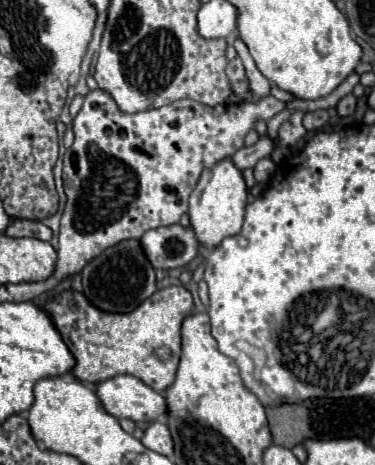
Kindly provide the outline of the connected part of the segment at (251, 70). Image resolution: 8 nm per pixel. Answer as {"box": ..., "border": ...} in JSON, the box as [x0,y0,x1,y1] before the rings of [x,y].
{"box":[234,38,270,96],"border":[[[236,38],[236,40],[234,40],[234,48],[236,48],[238,56],[242,58],[242,62],[244,62],[244,66],[246,66],[246,76],[248,76],[248,84],[250,84],[252,94],[256,94],[256,96],[268,96],[268,94],[270,94],[270,82],[268,82],[268,80],[262,76],[262,72],[256,68],[256,64],[254,64],[254,60],[252,60],[252,56],[250,56],[246,44],[244,44],[240,38]]]}

